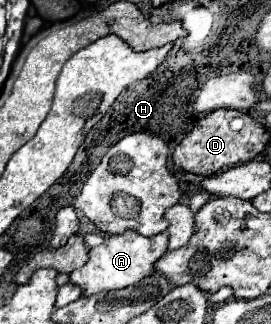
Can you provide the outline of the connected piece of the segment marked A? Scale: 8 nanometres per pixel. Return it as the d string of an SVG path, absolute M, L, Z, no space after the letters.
M128 230L124 234L106 236L100 246L90 248L88 262L82 268L70 272L70 284L84 288L82 296L92 296L104 290L118 290L130 284L138 284L142 278L154 272L154 262L166 252L166 246L168 246L166 232L156 236L142 236L134 230Z

